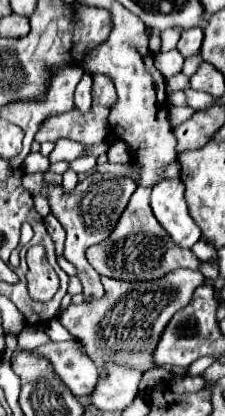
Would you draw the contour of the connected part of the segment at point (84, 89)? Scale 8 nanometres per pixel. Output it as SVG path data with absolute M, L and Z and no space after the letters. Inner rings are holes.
M83 76L81 78L81 82L79 82L79 86L77 86L77 90L75 90L75 108L81 112L81 114L87 114L89 112L89 108L91 108L91 84L93 84L93 80L91 80L91 76Z

